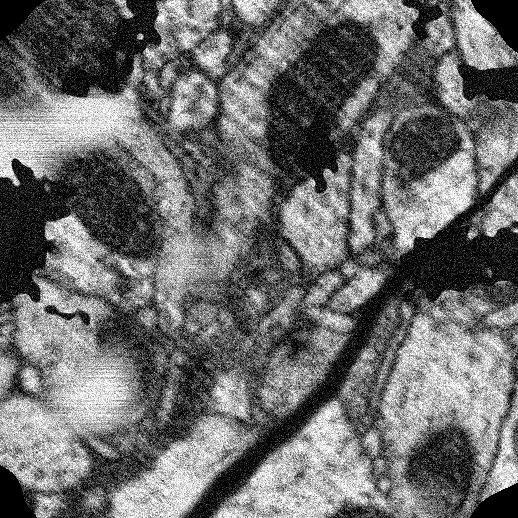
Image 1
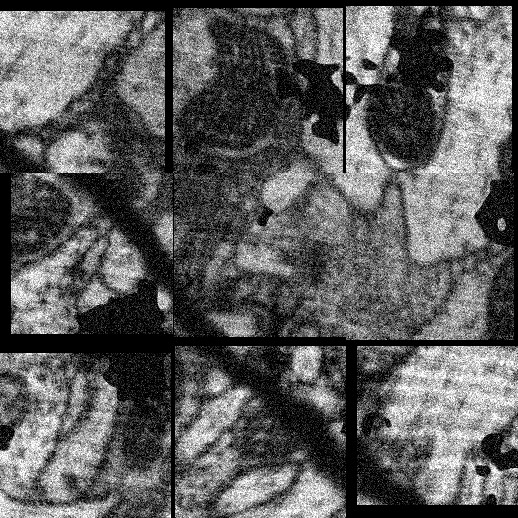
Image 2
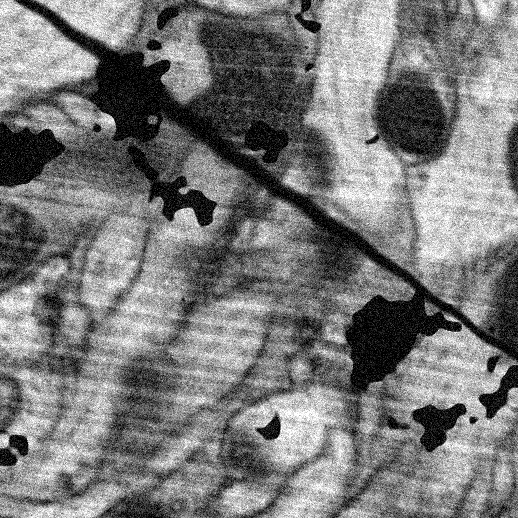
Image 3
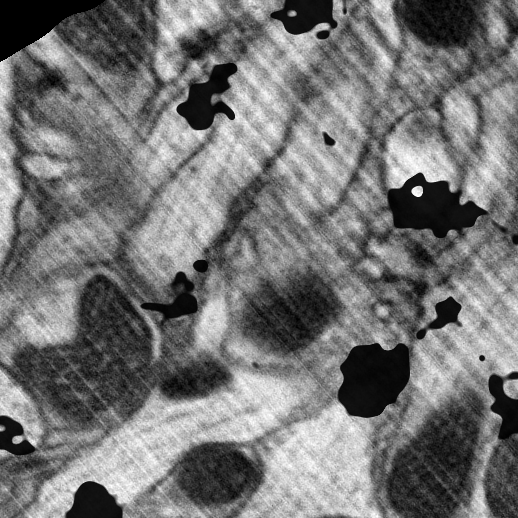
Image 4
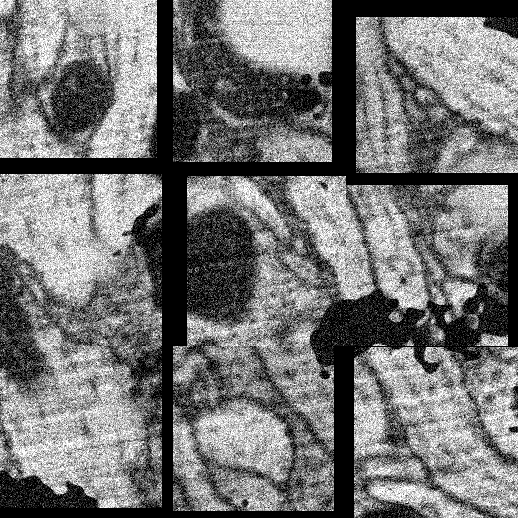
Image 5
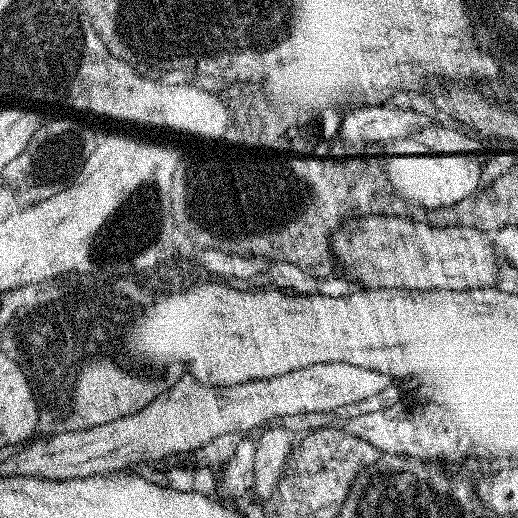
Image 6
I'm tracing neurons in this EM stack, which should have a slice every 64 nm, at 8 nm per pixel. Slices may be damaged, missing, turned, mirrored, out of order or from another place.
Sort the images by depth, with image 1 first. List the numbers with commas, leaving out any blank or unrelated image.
1, 2, 3, 4, 5, 6

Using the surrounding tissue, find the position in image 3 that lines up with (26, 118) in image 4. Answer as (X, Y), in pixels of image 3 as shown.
(26, 122)

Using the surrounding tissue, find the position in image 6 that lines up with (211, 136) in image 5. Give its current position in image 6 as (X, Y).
(146, 261)

